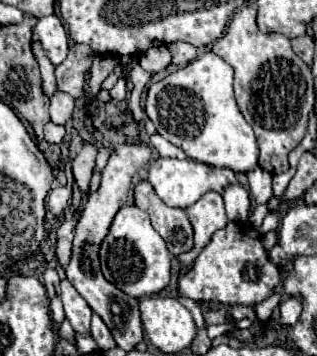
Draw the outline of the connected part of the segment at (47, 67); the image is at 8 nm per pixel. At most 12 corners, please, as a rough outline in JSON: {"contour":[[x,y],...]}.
{"contour":[[33,40],[33,54],[41,68],[43,92],[55,92],[55,68],[45,58],[39,40]]}

